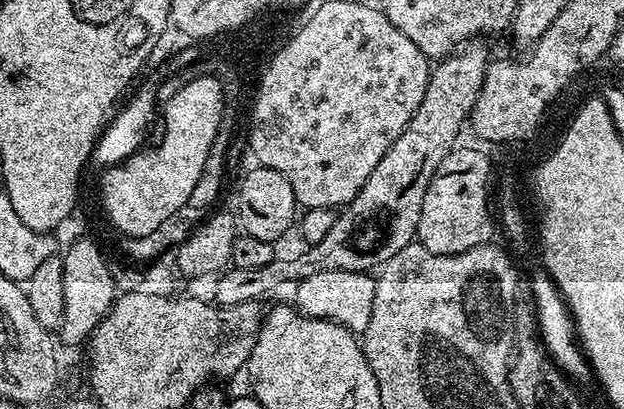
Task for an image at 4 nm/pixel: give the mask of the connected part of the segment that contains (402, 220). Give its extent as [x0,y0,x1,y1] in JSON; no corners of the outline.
[213,42,490,306]

